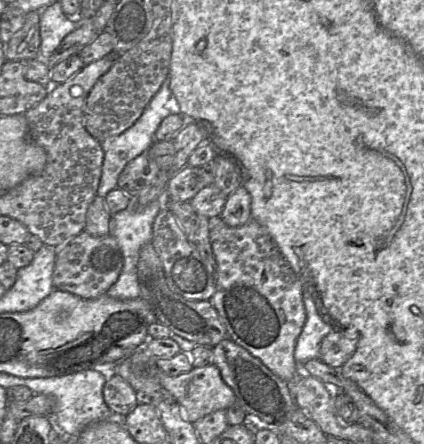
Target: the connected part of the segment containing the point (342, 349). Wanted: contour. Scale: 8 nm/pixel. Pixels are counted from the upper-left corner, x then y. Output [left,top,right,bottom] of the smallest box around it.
[319,332,357,368]

